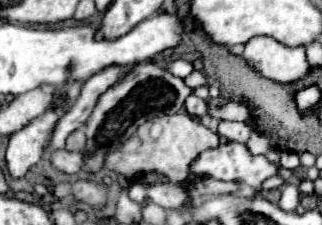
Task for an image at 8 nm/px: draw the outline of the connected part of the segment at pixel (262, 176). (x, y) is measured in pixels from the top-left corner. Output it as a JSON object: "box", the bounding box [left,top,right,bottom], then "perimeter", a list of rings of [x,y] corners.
{"box":[189,141,279,189],"perimeter":[[[223,141],[219,147],[199,153],[199,157],[189,167],[189,183],[193,183],[199,177],[213,177],[217,181],[243,181],[259,189],[263,181],[273,175],[279,175],[279,163],[269,161],[265,155],[251,155],[247,145],[235,141]]]}

